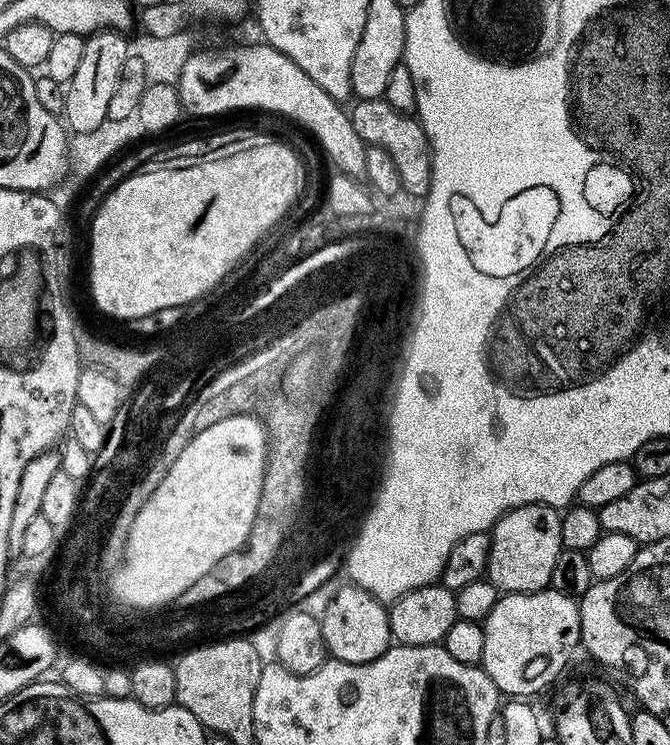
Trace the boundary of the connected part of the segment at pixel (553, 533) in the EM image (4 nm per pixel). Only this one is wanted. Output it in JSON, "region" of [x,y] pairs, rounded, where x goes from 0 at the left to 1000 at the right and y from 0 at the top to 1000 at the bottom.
{"region":[[[781,677],[778,682],[763,682],[758,689],[742,698],[733,710],[734,738],[728,746],[727,777],[734,780],[748,796],[761,795],[807,795],[810,789],[819,788],[824,772],[830,764],[830,756],[837,741],[843,740],[839,728],[839,693],[831,683],[818,677]]]}

